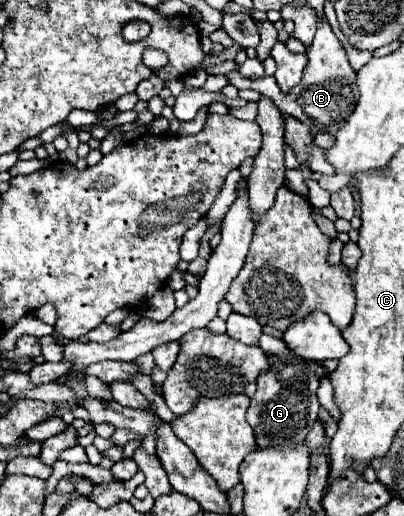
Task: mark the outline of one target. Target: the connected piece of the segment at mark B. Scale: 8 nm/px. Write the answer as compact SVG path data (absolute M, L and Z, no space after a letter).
M318 22L318 32L308 48L308 66L304 70L302 88L292 88L292 92L283 94L274 76L264 76L264 78L250 80L236 76L236 70L230 72L228 76L232 76L232 84L236 88L254 88L258 90L262 96L269 97L276 106L280 106L280 112L286 116L292 116L300 122L312 124L314 132L330 132L336 134L344 120L348 120L350 112L356 106L358 100L358 88L354 86L356 82L356 72L350 68L344 46L340 44L340 40L334 36L332 28L328 22Z

